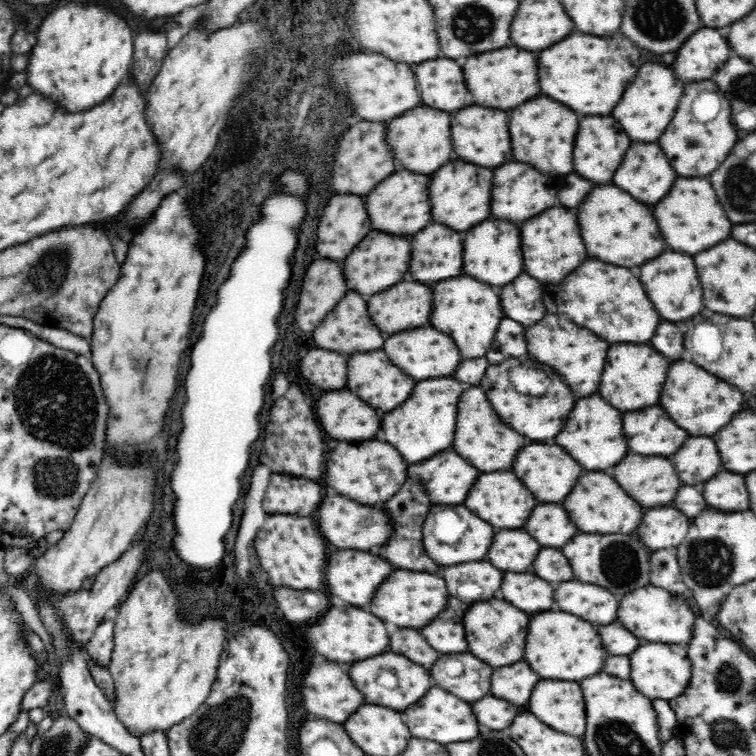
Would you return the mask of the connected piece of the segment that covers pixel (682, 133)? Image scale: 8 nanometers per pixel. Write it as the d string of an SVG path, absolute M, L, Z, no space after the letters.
M704 80L704 82L696 82L696 84L688 84L684 90L684 96L680 100L678 112L674 114L674 120L670 122L670 126L666 128L666 134L662 134L662 138L658 140L658 144L662 146L664 154L670 158L670 164L674 166L674 170L680 176L708 176L710 172L714 172L730 154L730 150L734 148L738 134L734 130L735 125L730 118L730 106L722 106L722 114L718 114L718 118L714 118L712 122L700 124L698 118L694 118L694 106L692 102L702 94L702 92L712 92L718 90L716 84L712 80Z

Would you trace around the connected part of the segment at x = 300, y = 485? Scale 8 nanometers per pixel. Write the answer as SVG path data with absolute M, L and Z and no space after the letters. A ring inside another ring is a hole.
M272 474L262 506L270 514L282 512L310 516L320 506L320 502L320 484L306 478L294 478L288 474Z

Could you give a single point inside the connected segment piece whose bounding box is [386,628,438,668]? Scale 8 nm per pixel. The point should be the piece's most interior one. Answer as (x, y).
(408, 642)

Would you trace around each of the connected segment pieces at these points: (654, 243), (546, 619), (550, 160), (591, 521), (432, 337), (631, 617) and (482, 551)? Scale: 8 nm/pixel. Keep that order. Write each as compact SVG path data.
M596 186L578 208L578 224L586 244L586 254L602 262L616 266L636 266L662 254L664 240L652 210L616 186Z
M542 612L530 618L524 660L538 672L542 678L552 680L582 680L602 672L606 650L602 648L600 636L594 624L580 620L574 614L564 612Z
M536 98L524 102L520 108L510 110L510 138L514 160L526 162L542 174L568 174L572 172L574 136L578 130L578 116L550 98Z
M588 472L578 480L578 486L566 496L564 504L570 520L580 532L588 534L630 534L642 522L642 506L636 504L616 482L604 472Z
M416 328L416 330L406 330L400 334L394 334L394 336L386 338L384 350L386 350L388 358L398 368L402 368L404 374L412 374L412 378L416 378L416 380L454 374L460 364L460 352L458 352L454 340L434 328Z
M646 586L636 592L630 592L618 604L618 620L626 626L626 630L648 642L660 643L660 640L664 640L662 643L686 646L693 640L692 629L696 618L687 602L656 586Z
M454 506L452 508L468 526L468 530L460 536L460 540L452 542L452 544L442 544L436 536L434 536L434 510L427 512L424 519L424 548L426 554L440 566L452 566L452 564L460 564L460 562L472 562L472 560L482 560L492 544L494 538L494 528L484 522L482 518L478 518L476 514L472 514L468 508L464 506Z

